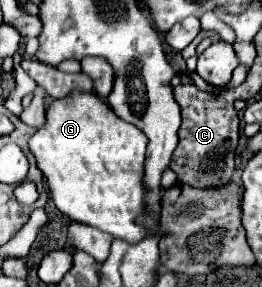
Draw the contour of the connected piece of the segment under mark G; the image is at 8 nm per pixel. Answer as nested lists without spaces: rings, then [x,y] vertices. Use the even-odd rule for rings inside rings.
[[[76,88],[66,98],[54,100],[46,108],[46,122],[28,140],[28,148],[36,158],[38,170],[42,172],[48,184],[56,208],[64,216],[128,242],[138,242],[142,236],[146,236],[146,230],[134,224],[134,218],[142,212],[146,136],[134,124],[128,124],[122,118],[118,118],[112,112],[112,108],[94,92],[84,92]]]

